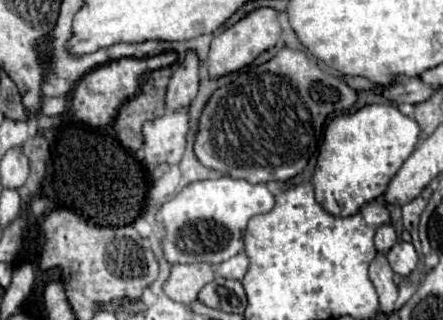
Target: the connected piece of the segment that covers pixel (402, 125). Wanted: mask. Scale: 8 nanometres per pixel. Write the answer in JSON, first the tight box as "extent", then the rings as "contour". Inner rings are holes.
{"extent":[312,103,418,215],"contour":[[[374,103],[360,107],[356,113],[336,115],[324,131],[324,141],[316,159],[312,177],[316,201],[332,215],[354,215],[364,203],[382,197],[394,173],[414,151],[418,137],[418,123],[392,105]]]}

